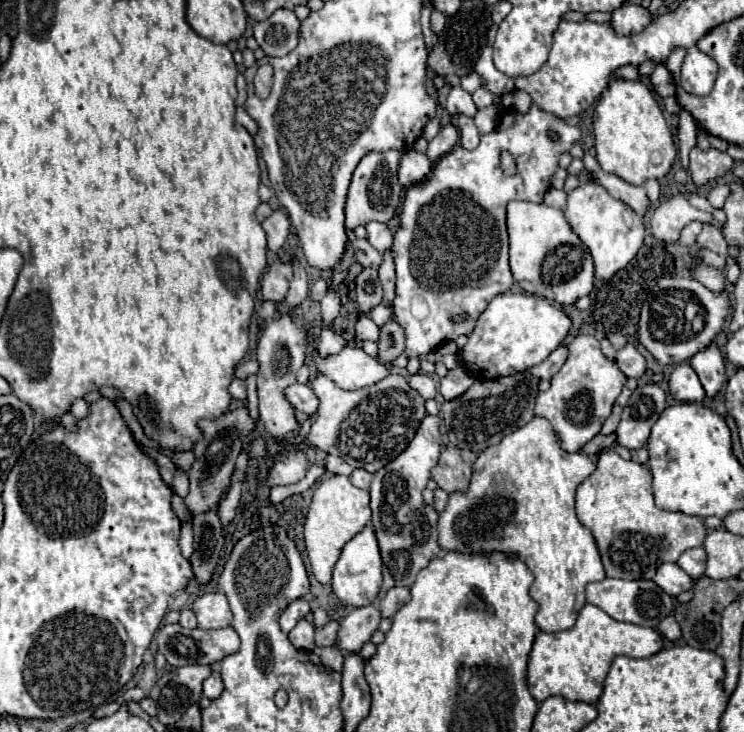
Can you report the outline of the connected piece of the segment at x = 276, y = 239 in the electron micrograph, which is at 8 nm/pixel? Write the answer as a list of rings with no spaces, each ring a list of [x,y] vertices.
[[[278,208],[276,212],[272,212],[264,222],[262,228],[268,236],[268,248],[272,252],[278,252],[282,248],[282,244],[286,242],[288,234],[290,234],[290,220],[284,208]]]

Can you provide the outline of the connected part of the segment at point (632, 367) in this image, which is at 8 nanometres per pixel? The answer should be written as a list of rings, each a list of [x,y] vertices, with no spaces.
[[[626,344],[624,348],[620,348],[614,360],[616,360],[618,368],[628,378],[640,378],[646,372],[646,360],[644,360],[644,356],[632,344]]]

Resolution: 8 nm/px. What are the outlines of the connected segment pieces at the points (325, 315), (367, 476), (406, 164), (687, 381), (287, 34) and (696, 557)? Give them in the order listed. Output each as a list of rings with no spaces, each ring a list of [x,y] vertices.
[[[328,292],[320,304],[322,304],[322,322],[328,326],[340,312],[340,298],[338,298],[338,294]]]
[[[354,470],[352,476],[350,476],[350,482],[362,490],[368,490],[370,482],[372,482],[372,474],[366,472],[366,470]]]
[[[406,150],[402,160],[400,160],[400,170],[398,170],[398,180],[404,188],[424,180],[432,170],[432,162],[428,160],[426,154],[420,154],[416,150]]]
[[[678,364],[670,376],[670,394],[680,402],[702,402],[706,392],[690,364]]]
[[[280,8],[254,26],[254,38],[266,56],[286,56],[298,44],[300,22],[292,10]]]
[[[690,548],[682,552],[682,556],[676,562],[692,580],[698,580],[704,574],[706,568],[706,552],[704,548]]]

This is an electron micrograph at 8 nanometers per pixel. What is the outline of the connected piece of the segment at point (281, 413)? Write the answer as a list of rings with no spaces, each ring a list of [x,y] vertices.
[[[286,310],[280,318],[262,328],[256,348],[256,358],[260,364],[260,370],[256,374],[258,400],[260,400],[258,408],[260,408],[260,422],[266,426],[266,432],[274,438],[290,438],[298,426],[294,418],[294,408],[290,406],[290,402],[286,402],[282,390],[296,382],[296,372],[302,368],[306,358],[306,346],[308,346],[308,330],[296,322],[290,310]]]

